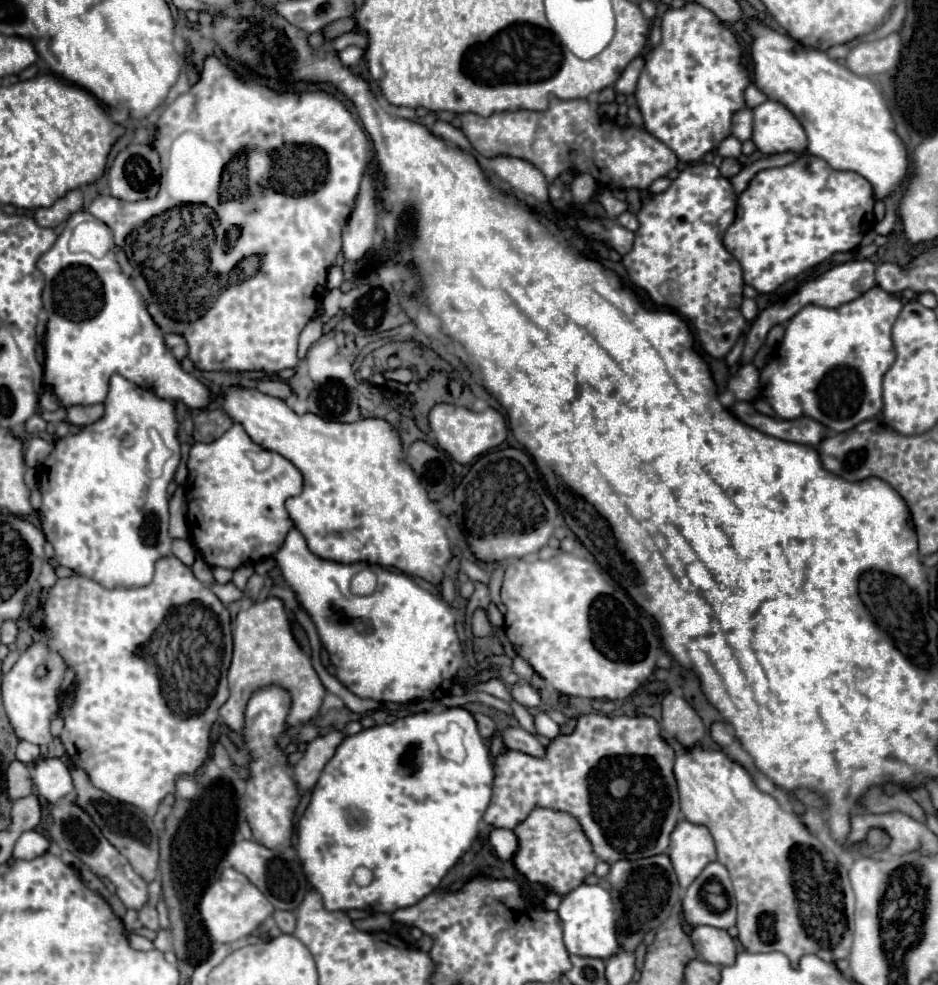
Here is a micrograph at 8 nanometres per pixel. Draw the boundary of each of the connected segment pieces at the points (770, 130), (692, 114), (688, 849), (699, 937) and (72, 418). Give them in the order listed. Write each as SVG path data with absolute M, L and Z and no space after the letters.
M766 100L754 110L754 144L764 154L804 150L806 134L796 116L778 100Z
M686 2L682 8L668 8L666 14L662 16L662 40L656 48L652 48L644 58L646 58L646 64L644 64L644 70L640 74L640 80L638 80L638 88L636 88L636 106L640 108L642 112L642 118L644 118L644 126L646 130L658 138L660 142L664 142L680 160L684 162L696 162L700 160L706 152L714 150L724 138L730 136L730 126L732 126L732 116L734 112L746 108L746 100L744 100L744 90L748 88L748 84L752 84L752 76L750 76L750 70L744 68L744 60L742 60L742 54L744 54L744 48L736 48L736 34L734 32L728 32L728 28L718 20L718 16L714 16L714 12L710 12L708 8L702 8L702 4L694 4L694 2Z
M680 820L674 832L670 834L668 856L670 862L674 864L678 884L682 888L688 888L692 880L702 872L702 868L716 860L710 830L704 824L692 824L688 820Z
M692 926L690 940L698 950L700 958L716 966L728 966L736 960L736 948L732 938L722 928L710 926Z
M94 404L94 406L72 406L66 408L66 420L70 424L76 426L88 426L94 424L96 420L100 420L104 416L104 406L102 404Z

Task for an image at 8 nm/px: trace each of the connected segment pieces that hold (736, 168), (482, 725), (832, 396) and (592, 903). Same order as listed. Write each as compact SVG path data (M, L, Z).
M724 158L722 166L720 166L722 176L726 176L728 180L730 180L732 176L736 176L740 170L742 170L742 164L740 164L736 158Z
M474 714L474 718L476 718L476 722L478 722L480 736L482 736L482 738L492 738L494 732L496 732L494 720L492 720L490 716L486 716L486 714Z
M874 286L840 308L804 306L788 320L776 358L760 370L762 392L778 418L810 416L830 432L846 432L882 412L882 378L894 364L892 326L902 302Z
M580 884L574 892L562 898L562 904L556 912L562 922L564 946L570 954L582 956L582 958L608 960L610 956L616 956L622 950L622 944L618 944L618 938L616 938L614 902L610 900L610 892L606 888L598 884L596 886Z

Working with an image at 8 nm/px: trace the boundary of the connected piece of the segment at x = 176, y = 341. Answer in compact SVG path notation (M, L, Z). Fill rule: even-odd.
M166 334L164 340L166 340L166 346L172 350L172 354L174 354L178 360L186 358L188 348L186 348L186 340L182 340L182 336L178 336L178 334Z

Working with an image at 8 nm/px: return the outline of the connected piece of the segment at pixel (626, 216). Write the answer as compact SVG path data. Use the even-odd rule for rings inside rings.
M630 210L622 212L622 214L616 218L616 222L618 222L620 226L624 226L624 228L632 230L632 232L636 232L636 230L638 230L638 218L636 218L636 214L634 214L634 212L630 212Z

